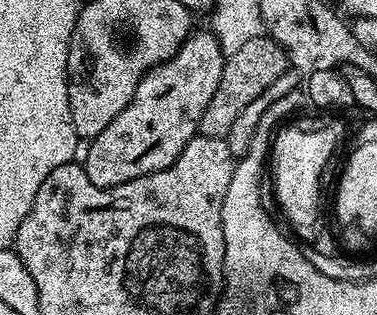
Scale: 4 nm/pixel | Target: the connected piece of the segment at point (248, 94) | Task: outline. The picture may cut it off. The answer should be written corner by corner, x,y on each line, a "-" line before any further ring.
264,33
243,45
238,53
227,56
222,69
222,81
218,81
218,89
214,89
214,97
210,97
206,113
202,113
199,134
227,139
230,125
234,125
234,117
238,117
238,113
242,113
242,109
246,109
254,97
270,89
270,85
274,85
274,81
278,81
278,77
282,77
282,73
289,67
290,59
284,48

